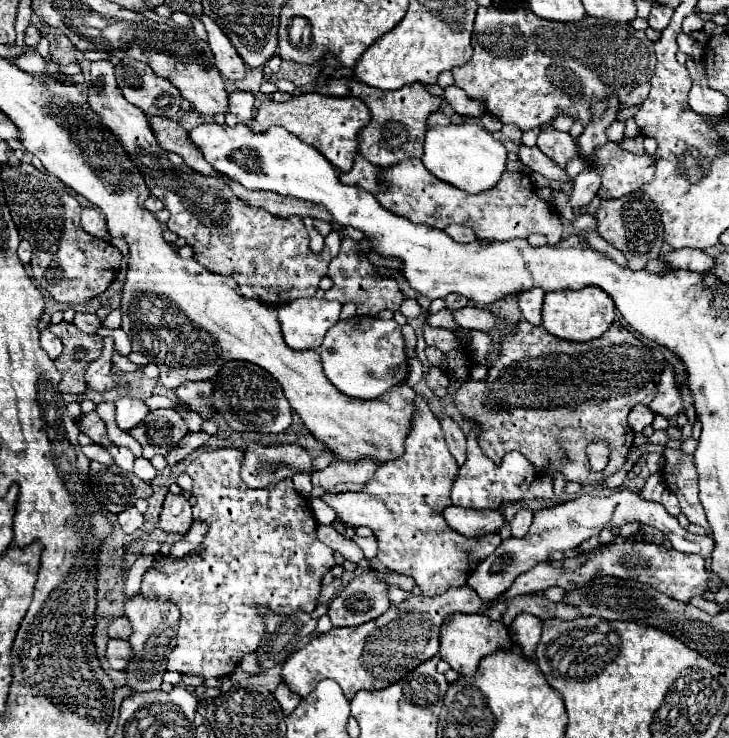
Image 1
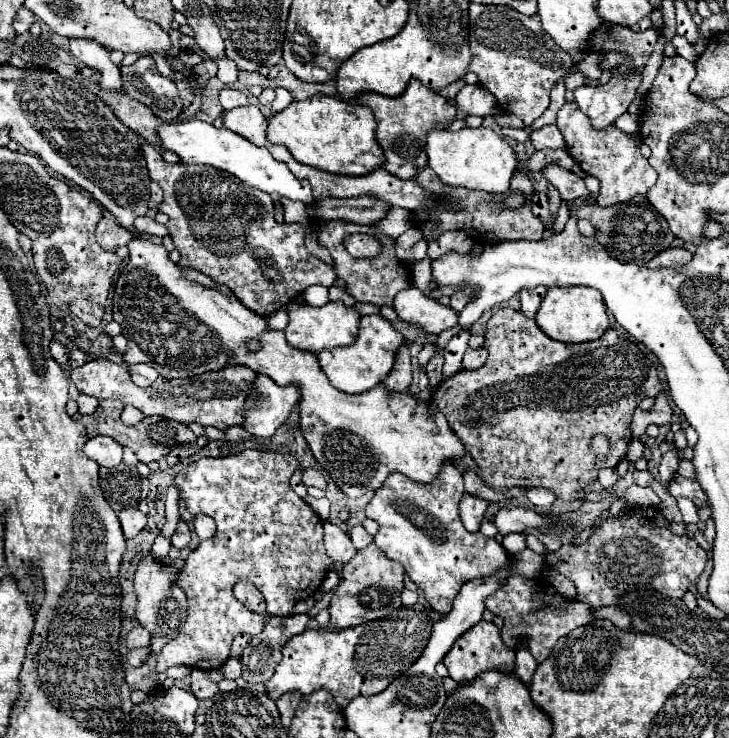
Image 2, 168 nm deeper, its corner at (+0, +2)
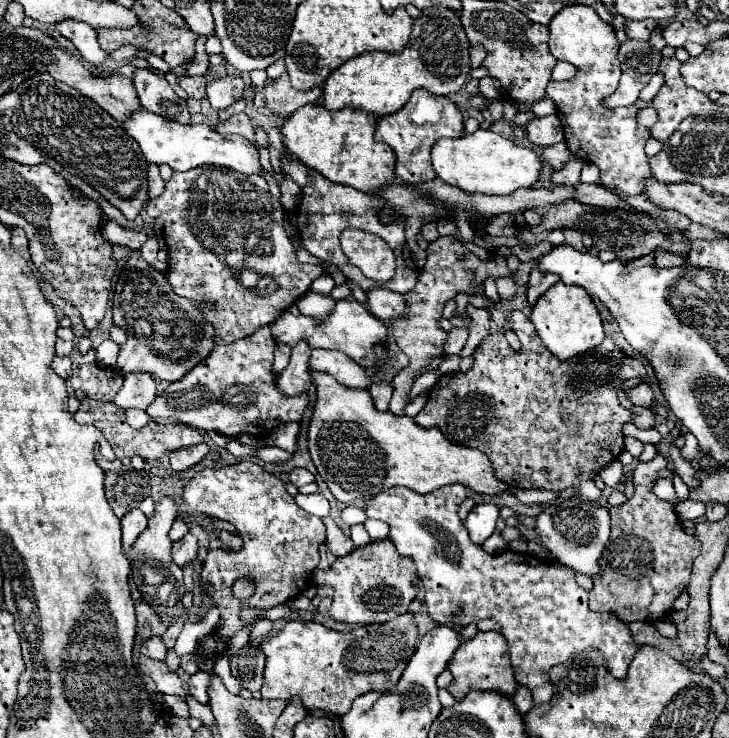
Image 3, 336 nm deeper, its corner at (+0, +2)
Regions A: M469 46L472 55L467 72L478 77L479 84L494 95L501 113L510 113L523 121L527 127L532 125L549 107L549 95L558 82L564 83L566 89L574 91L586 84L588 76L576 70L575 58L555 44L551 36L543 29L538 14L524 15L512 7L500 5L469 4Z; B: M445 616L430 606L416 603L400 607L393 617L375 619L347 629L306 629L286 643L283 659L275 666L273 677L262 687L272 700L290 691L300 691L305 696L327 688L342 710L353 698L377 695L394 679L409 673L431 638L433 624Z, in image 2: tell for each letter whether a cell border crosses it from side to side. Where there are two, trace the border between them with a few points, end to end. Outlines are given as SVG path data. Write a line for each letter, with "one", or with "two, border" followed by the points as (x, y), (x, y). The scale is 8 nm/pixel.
A: one
B: one

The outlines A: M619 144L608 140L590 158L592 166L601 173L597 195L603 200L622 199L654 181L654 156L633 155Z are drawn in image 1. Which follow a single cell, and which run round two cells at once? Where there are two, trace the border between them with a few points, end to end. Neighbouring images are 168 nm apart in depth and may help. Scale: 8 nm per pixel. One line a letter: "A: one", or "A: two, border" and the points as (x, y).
A: one

